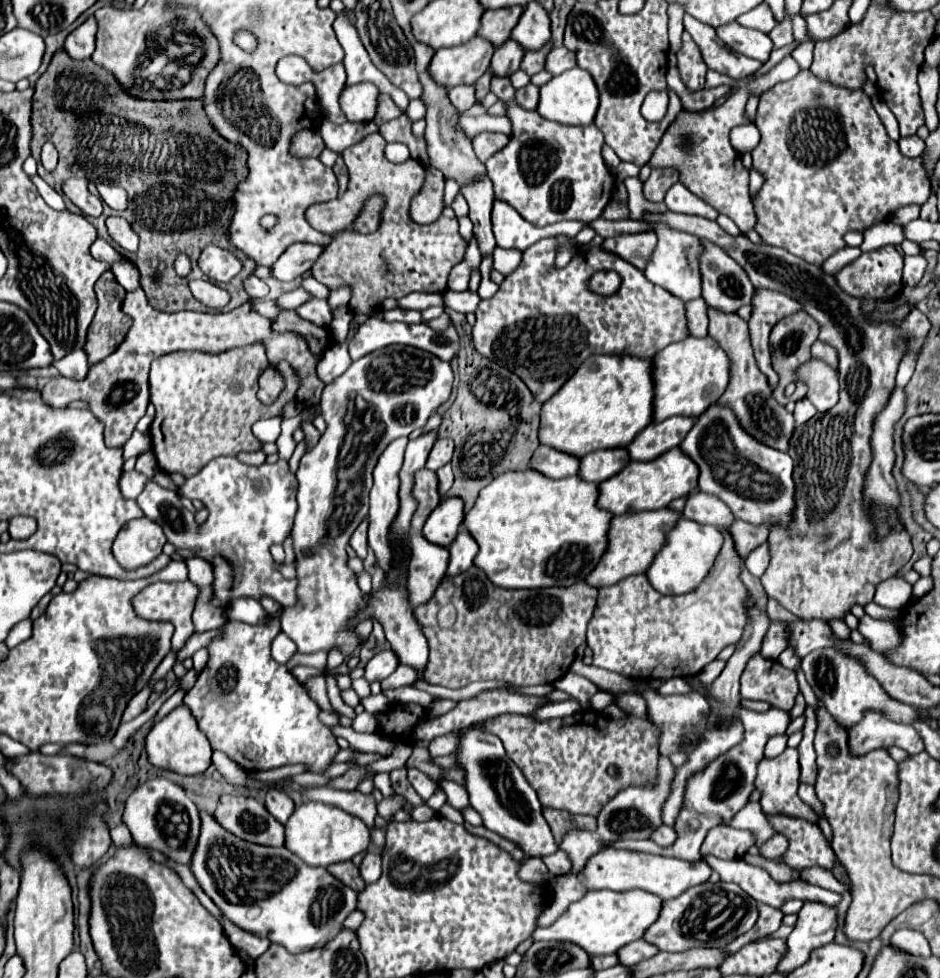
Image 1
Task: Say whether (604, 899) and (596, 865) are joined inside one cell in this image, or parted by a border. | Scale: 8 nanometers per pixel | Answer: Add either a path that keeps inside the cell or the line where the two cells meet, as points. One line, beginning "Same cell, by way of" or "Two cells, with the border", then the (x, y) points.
Two cells, with the border (555, 922), (571, 903), (582, 899), (585, 893), (592, 890), (610, 889), (611, 891), (618, 892), (643, 890), (659, 897)

